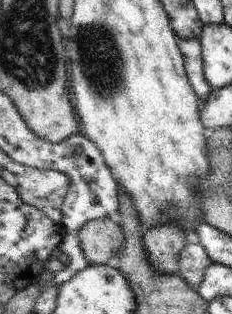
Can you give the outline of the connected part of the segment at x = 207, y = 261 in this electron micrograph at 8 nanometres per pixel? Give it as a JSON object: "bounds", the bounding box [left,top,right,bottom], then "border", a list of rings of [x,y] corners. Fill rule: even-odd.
{"bounds":[178,240,214,288],"border":[[[192,240],[181,250],[178,264],[181,277],[189,285],[198,288],[205,277],[206,269],[214,263],[202,243]]]}

